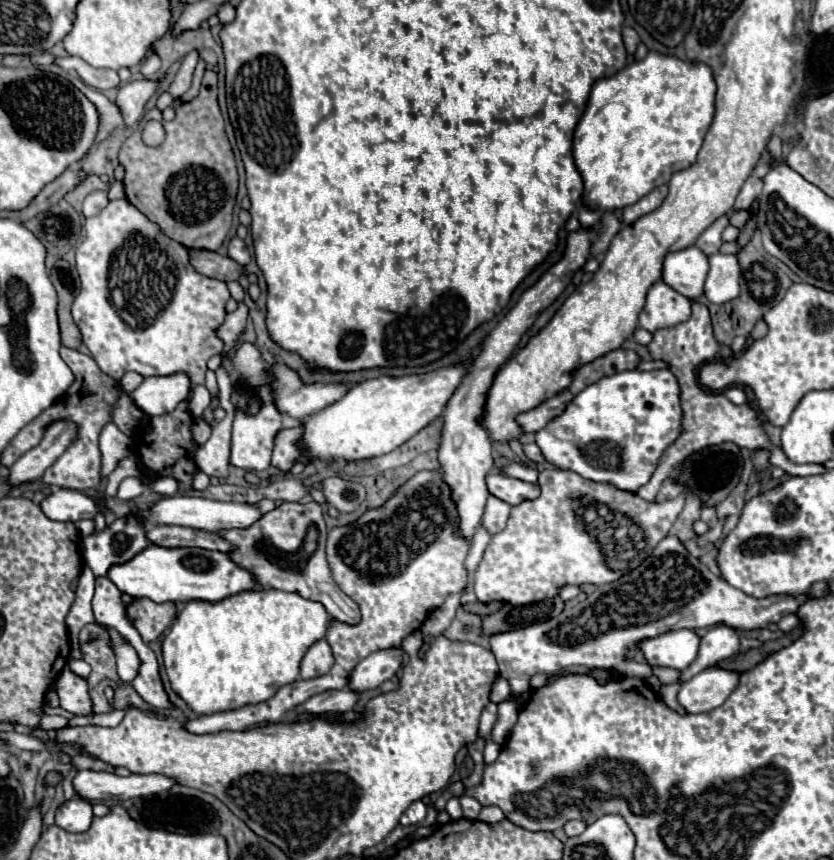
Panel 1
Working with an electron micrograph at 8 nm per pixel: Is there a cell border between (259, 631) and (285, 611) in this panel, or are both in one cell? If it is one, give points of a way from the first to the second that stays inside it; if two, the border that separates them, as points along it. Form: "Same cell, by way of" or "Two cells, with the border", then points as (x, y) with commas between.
Same cell, by way of (276, 630)

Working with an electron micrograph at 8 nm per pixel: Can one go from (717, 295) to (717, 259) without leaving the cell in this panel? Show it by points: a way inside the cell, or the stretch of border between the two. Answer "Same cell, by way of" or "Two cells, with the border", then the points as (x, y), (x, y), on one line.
Same cell, by way of (725, 269)

